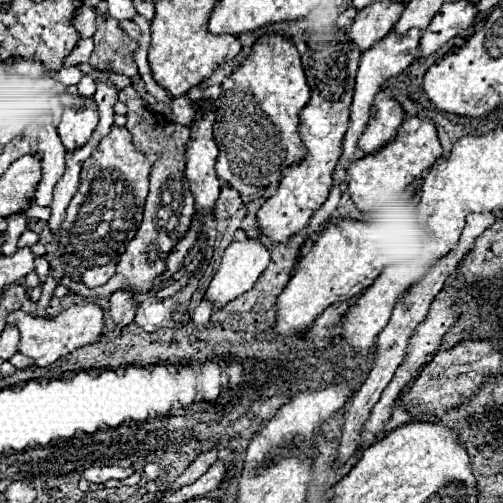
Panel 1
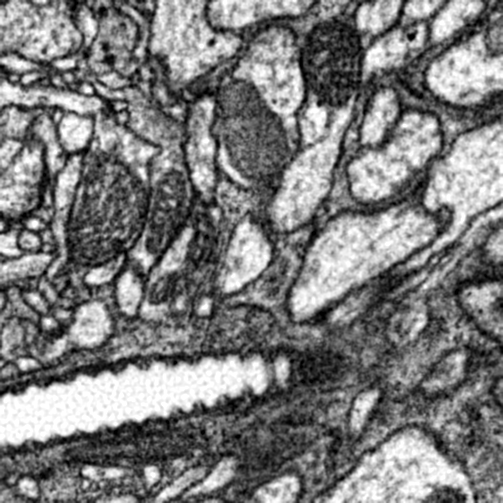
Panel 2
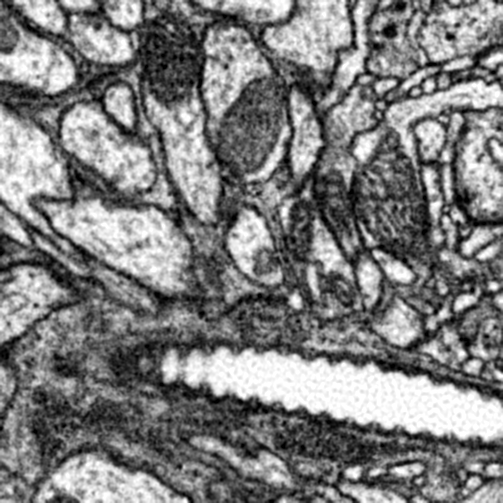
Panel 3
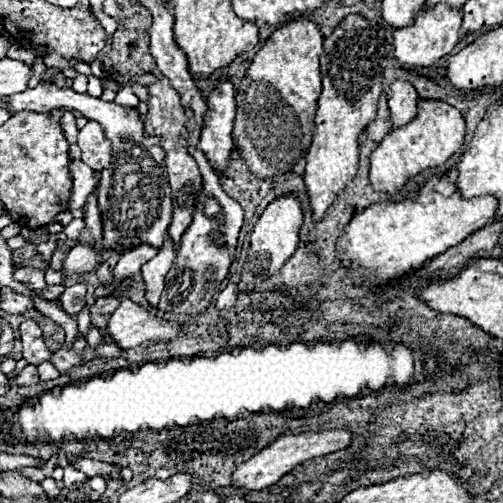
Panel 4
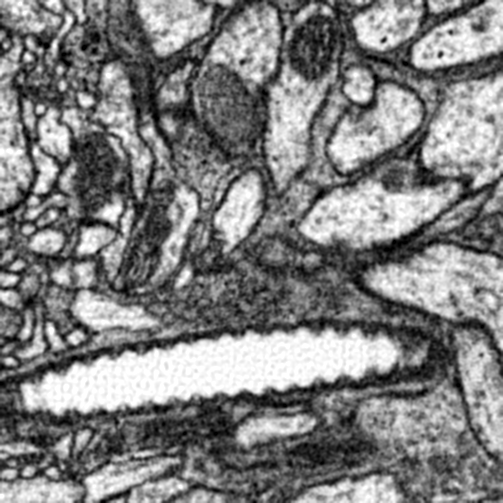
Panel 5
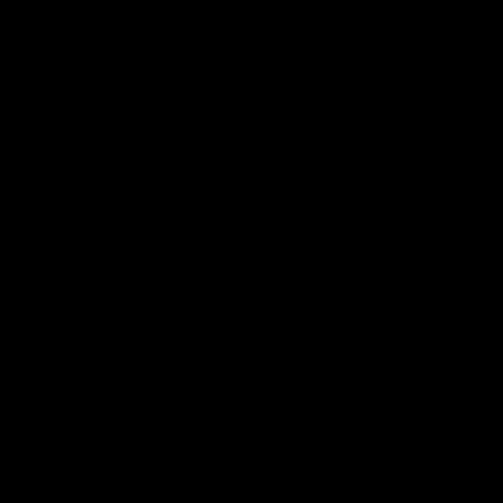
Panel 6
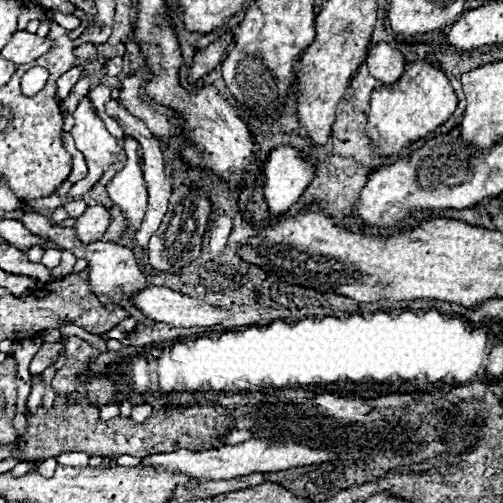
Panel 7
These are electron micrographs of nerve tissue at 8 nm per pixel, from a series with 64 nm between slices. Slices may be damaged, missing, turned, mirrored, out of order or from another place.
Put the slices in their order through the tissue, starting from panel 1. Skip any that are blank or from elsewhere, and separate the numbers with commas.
1, 2, 3, 4, 5, 7

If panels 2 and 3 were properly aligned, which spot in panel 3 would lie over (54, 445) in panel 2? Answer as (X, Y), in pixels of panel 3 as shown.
(448, 445)

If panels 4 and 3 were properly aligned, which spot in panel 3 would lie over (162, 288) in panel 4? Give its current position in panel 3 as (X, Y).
(358, 286)

